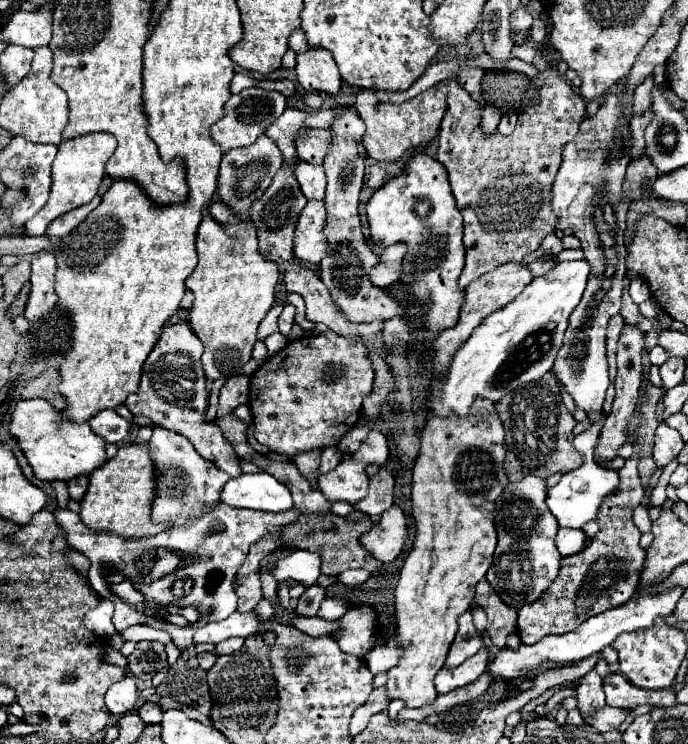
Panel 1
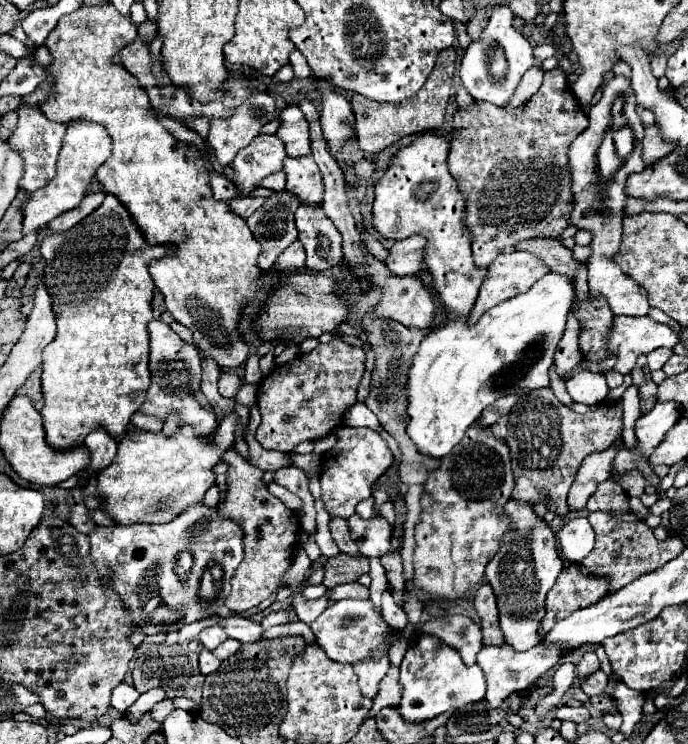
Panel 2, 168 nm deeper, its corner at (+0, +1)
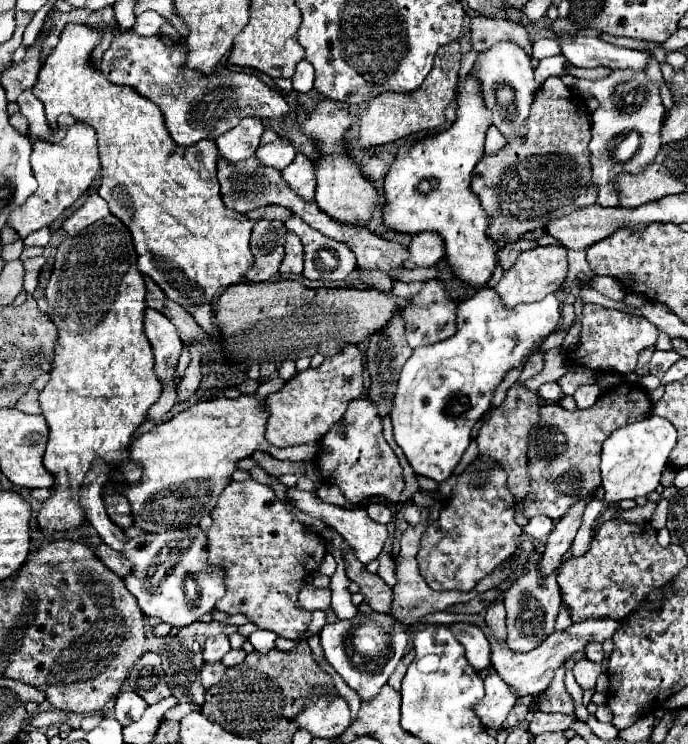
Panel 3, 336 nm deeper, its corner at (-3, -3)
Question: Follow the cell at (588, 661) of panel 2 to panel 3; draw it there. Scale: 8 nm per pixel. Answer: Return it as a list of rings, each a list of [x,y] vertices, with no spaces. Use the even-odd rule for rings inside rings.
[[[590,642],[590,644],[586,644],[584,652],[586,652],[586,658],[588,658],[588,660],[594,660],[596,664],[602,664],[602,662],[604,662],[604,650],[602,650],[602,644],[600,644],[600,642]]]

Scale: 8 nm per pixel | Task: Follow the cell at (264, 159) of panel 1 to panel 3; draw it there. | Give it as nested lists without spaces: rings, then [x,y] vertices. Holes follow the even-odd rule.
[[[278,138],[276,142],[270,142],[266,146],[260,146],[256,150],[258,160],[262,160],[266,166],[272,166],[276,170],[284,170],[296,156],[296,148],[288,138]]]

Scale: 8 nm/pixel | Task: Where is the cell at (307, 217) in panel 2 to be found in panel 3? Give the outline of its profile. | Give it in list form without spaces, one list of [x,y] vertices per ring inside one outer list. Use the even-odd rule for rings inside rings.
[[[292,216],[286,222],[286,228],[294,232],[304,246],[304,278],[344,280],[350,272],[358,268],[356,256],[346,244],[320,234],[318,230],[310,228],[302,218]]]

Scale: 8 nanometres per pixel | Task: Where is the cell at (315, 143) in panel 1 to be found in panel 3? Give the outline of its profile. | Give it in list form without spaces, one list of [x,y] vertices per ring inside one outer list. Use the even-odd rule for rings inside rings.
[[[126,30],[114,36],[112,46],[104,52],[100,70],[110,82],[120,86],[130,86],[140,96],[152,100],[162,110],[166,118],[166,128],[178,146],[192,146],[198,140],[216,140],[220,134],[234,128],[246,116],[282,118],[288,114],[286,100],[272,88],[268,88],[264,82],[260,82],[256,76],[226,72],[221,65],[210,76],[204,76],[200,70],[186,68],[186,54],[188,48],[184,40],[172,42],[172,46],[168,46],[160,36],[138,36],[134,30]]]

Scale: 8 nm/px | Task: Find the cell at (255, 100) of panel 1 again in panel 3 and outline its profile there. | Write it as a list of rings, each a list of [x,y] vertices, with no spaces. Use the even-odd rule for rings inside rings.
[[[254,116],[244,118],[236,128],[216,138],[220,156],[230,162],[250,158],[260,144],[262,132],[264,132],[264,124],[260,118],[254,118]]]

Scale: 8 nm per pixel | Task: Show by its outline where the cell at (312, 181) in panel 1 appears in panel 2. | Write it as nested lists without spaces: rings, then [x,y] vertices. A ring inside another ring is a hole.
[[[313,156],[303,158],[285,158],[283,170],[287,174],[287,190],[295,192],[301,200],[309,204],[319,204],[323,200],[323,176],[319,172],[319,166],[315,164]]]

